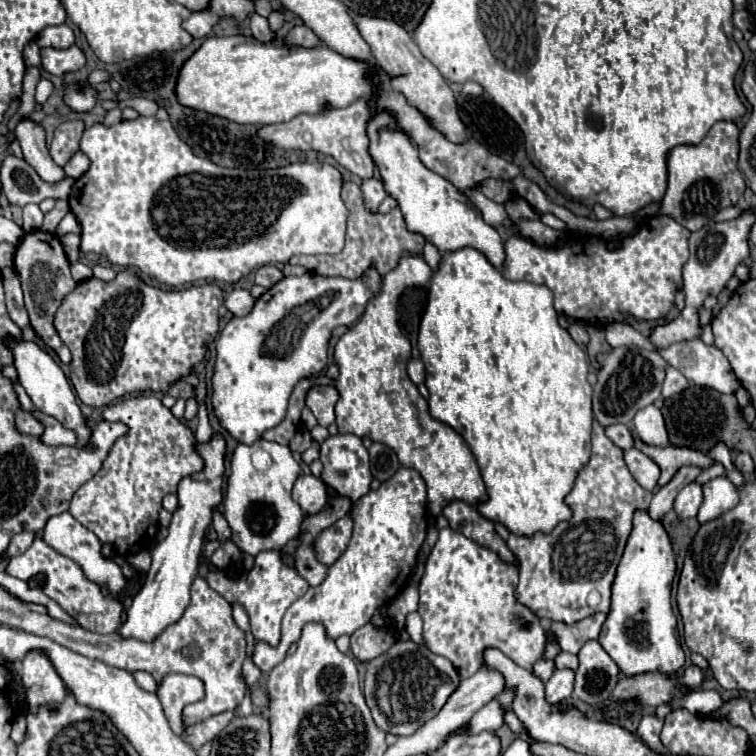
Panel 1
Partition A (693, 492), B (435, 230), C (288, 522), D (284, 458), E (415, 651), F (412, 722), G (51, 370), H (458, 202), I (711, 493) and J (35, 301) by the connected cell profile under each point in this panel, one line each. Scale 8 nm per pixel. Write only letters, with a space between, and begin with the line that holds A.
A
B H
C D
E F
G
I
J

